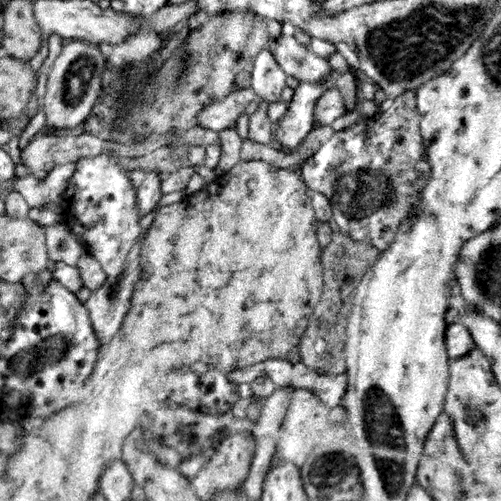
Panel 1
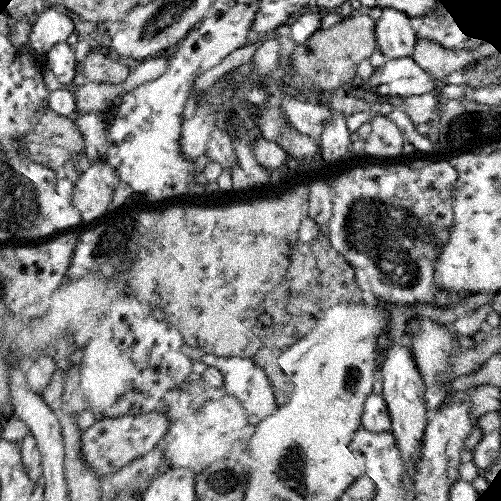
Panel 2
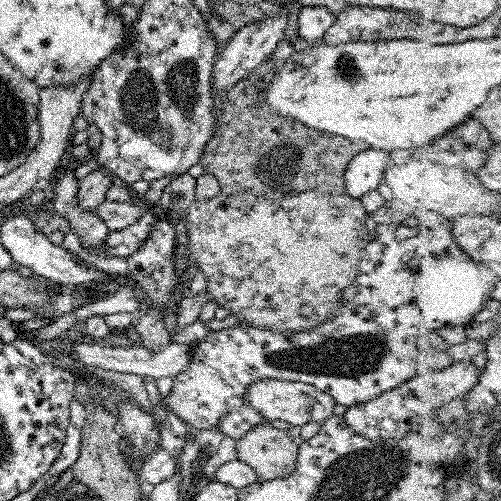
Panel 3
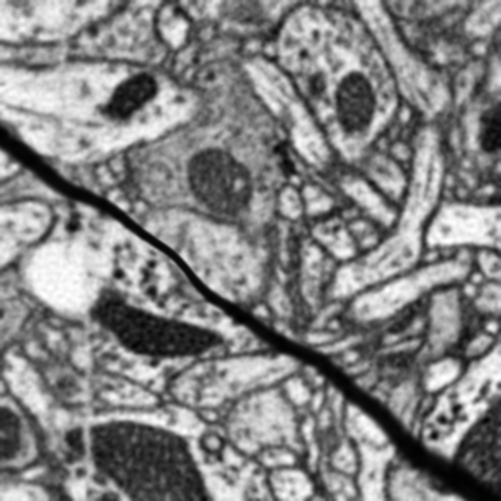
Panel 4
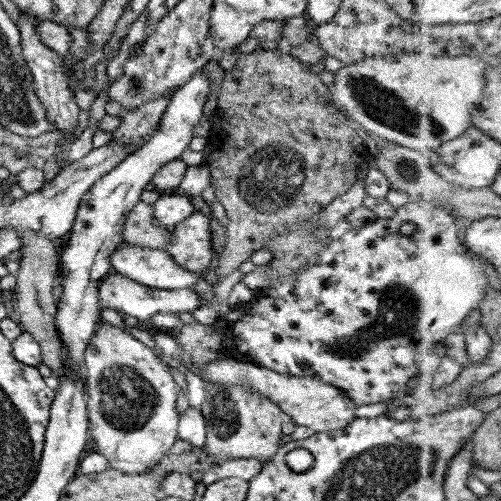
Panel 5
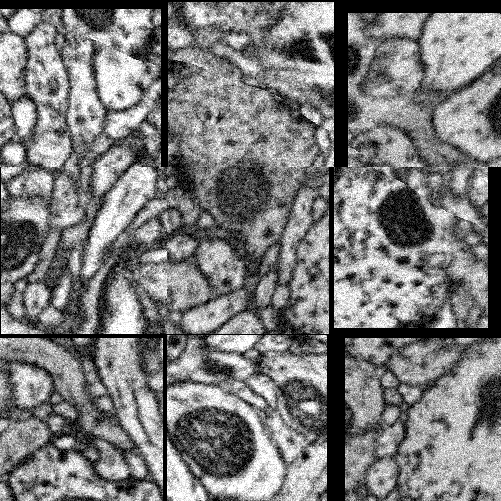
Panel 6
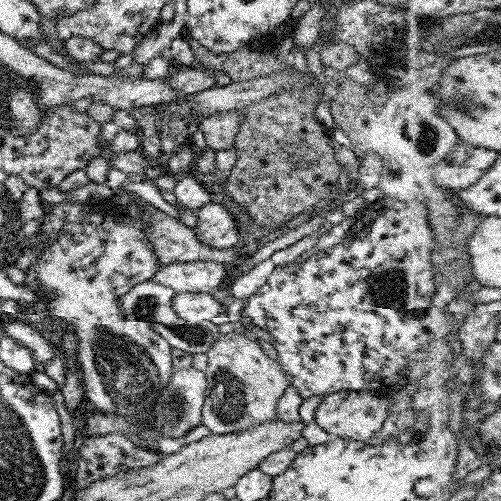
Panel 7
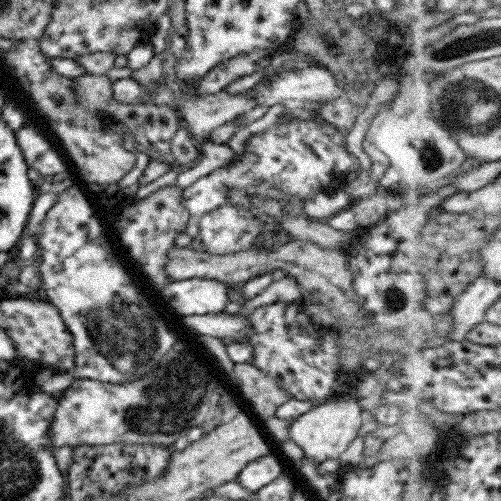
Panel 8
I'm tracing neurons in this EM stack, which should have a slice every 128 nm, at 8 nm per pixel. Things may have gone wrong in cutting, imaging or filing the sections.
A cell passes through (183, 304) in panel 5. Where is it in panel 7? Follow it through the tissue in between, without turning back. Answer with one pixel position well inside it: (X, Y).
(195, 309)

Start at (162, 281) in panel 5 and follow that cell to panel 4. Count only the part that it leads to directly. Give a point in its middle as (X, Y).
(401, 252)

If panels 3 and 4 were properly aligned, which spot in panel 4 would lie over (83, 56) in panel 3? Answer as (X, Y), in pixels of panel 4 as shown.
(410, 65)

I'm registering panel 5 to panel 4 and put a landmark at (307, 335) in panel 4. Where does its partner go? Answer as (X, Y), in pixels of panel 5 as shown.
(179, 317)

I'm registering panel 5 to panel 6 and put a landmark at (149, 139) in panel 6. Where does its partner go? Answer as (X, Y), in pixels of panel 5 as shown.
(222, 85)

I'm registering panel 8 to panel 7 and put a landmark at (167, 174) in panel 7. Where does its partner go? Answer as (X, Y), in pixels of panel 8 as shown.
(166, 184)

